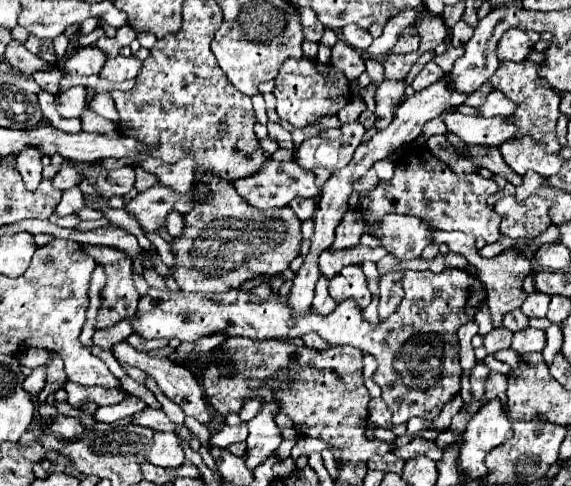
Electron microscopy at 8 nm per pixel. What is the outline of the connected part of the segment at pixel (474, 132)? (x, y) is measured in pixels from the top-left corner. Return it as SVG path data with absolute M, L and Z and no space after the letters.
M443 112L441 120L447 130L459 136L465 144L493 144L499 146L505 140L513 138L517 128L515 124L507 124L505 118L481 118L481 116L463 116L457 112Z

